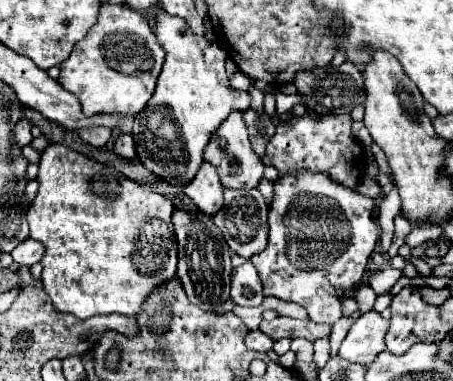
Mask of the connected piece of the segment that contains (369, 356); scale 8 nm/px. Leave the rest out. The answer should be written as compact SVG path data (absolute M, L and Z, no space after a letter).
M376 311L364 313L350 327L346 339L340 345L338 355L342 359L348 359L350 363L368 365L374 361L378 353L386 349L384 345L386 331L388 331L388 321L384 321L380 313Z

